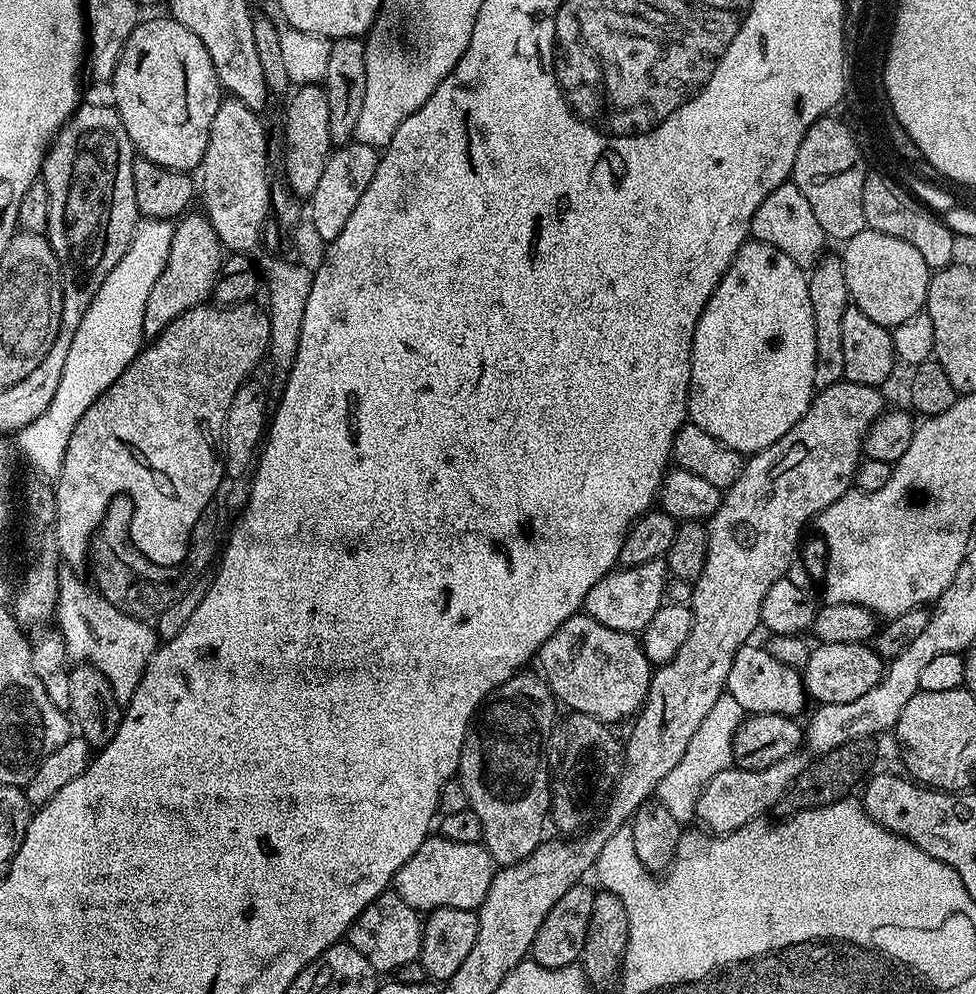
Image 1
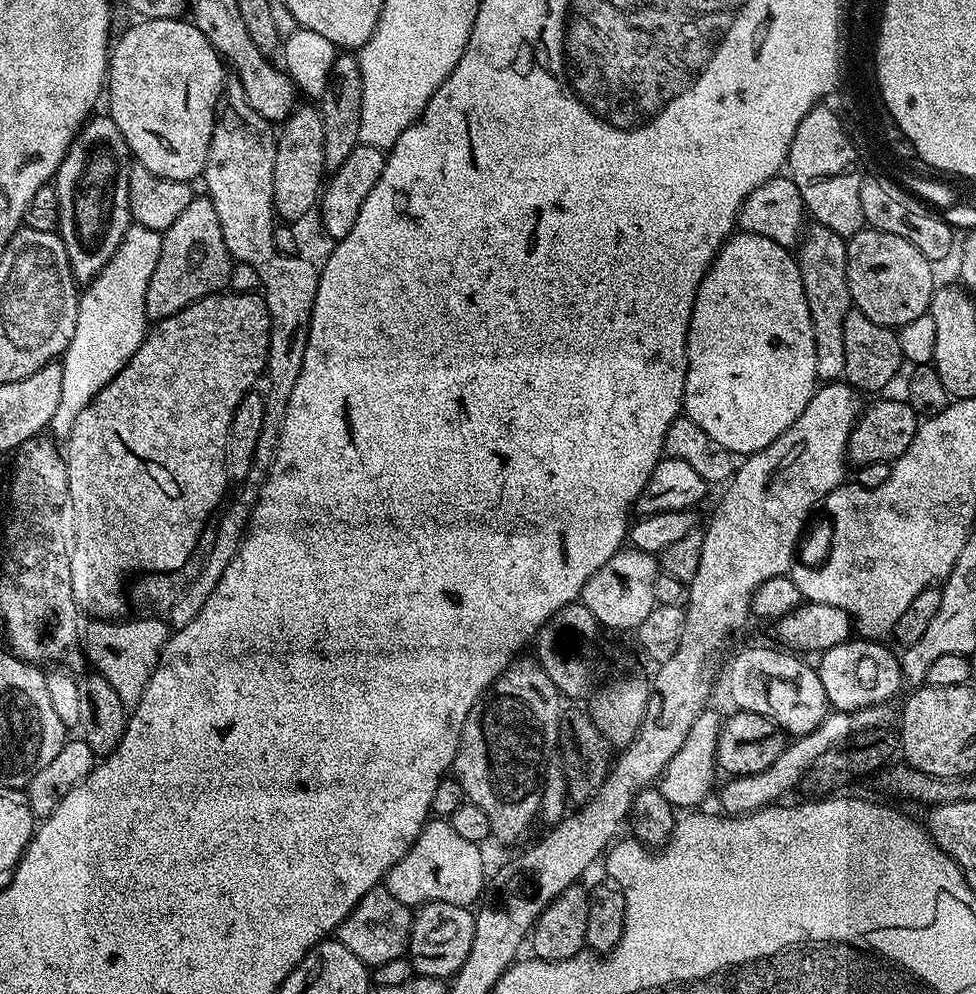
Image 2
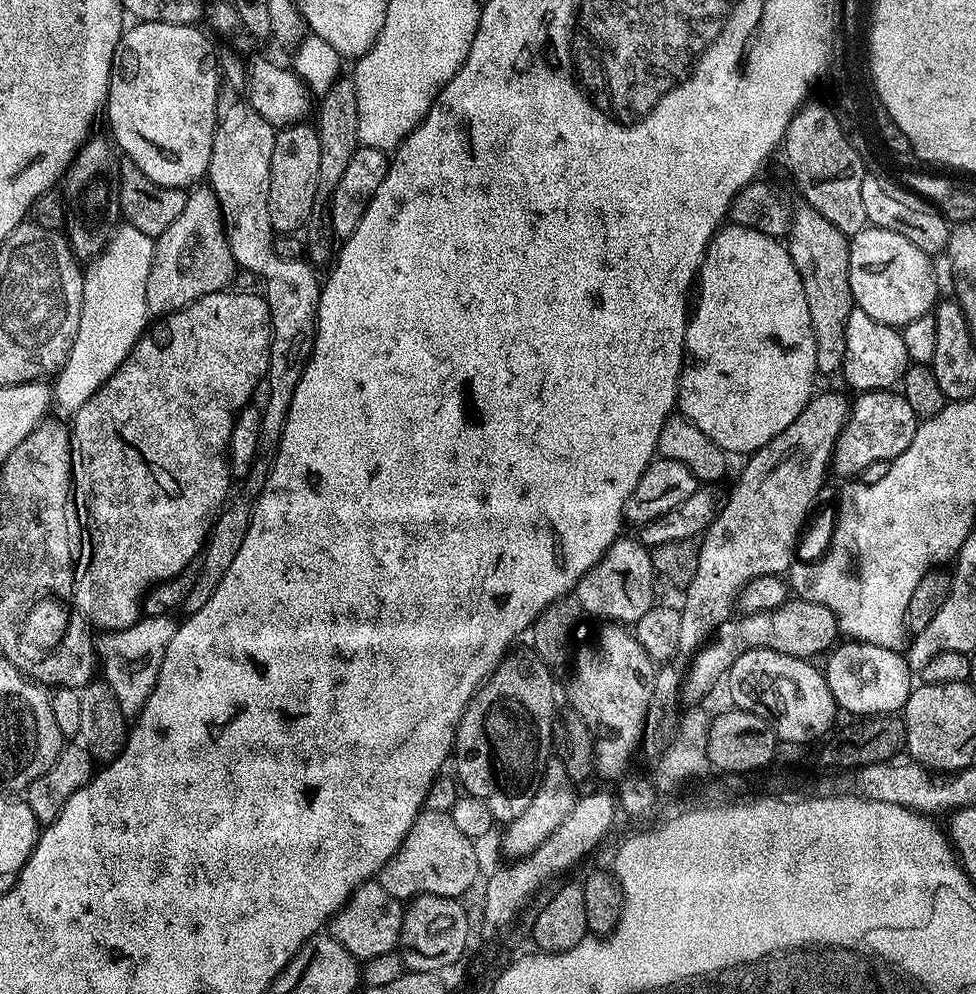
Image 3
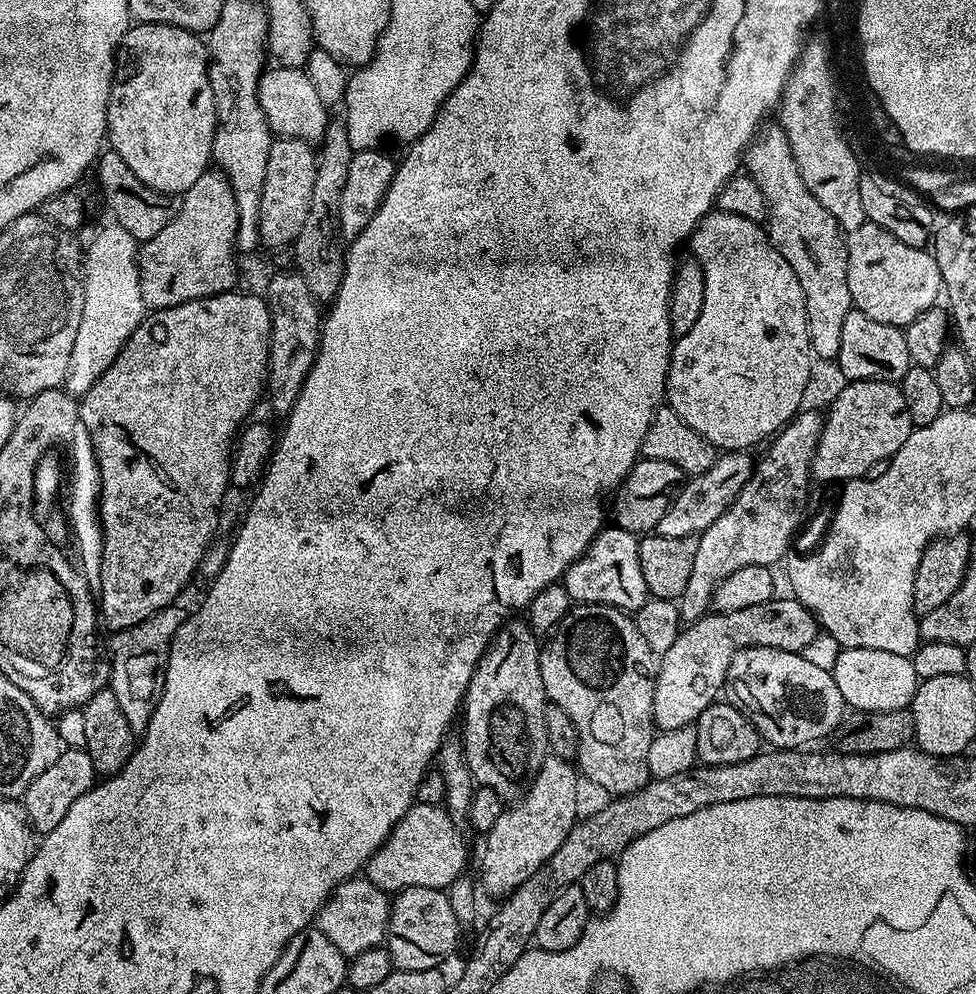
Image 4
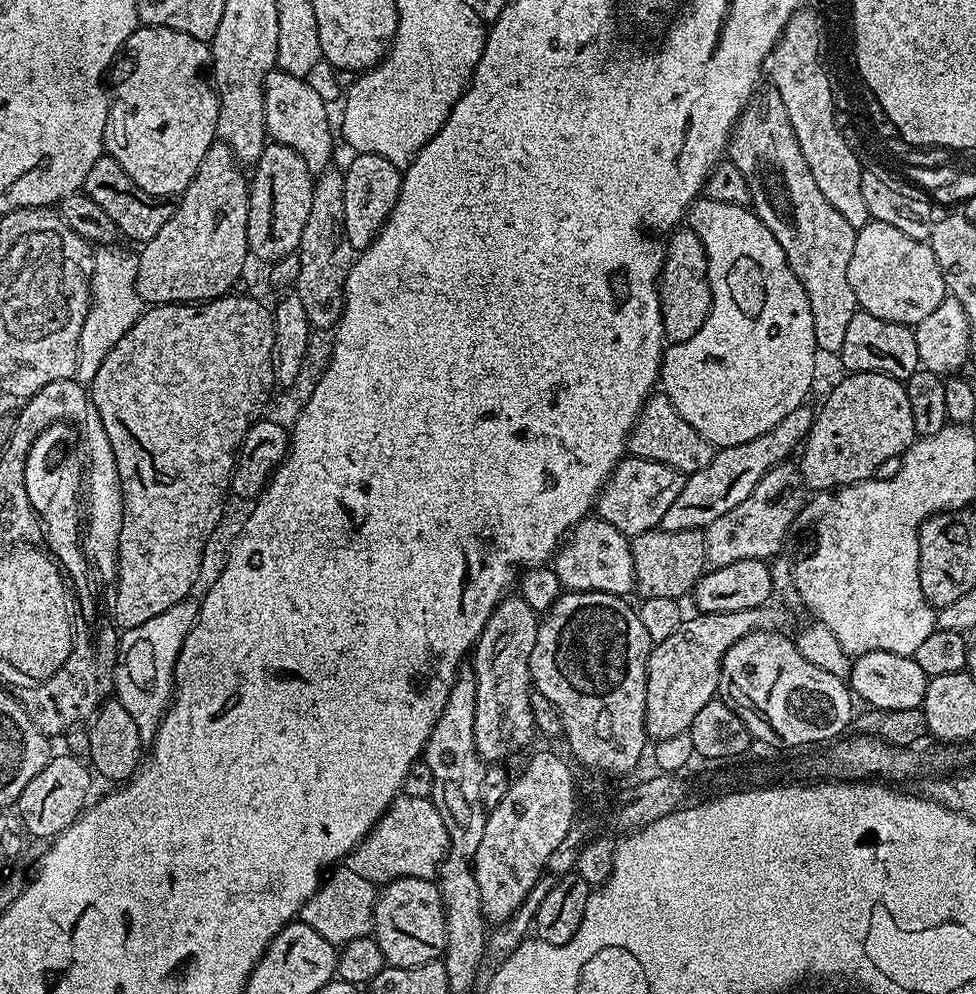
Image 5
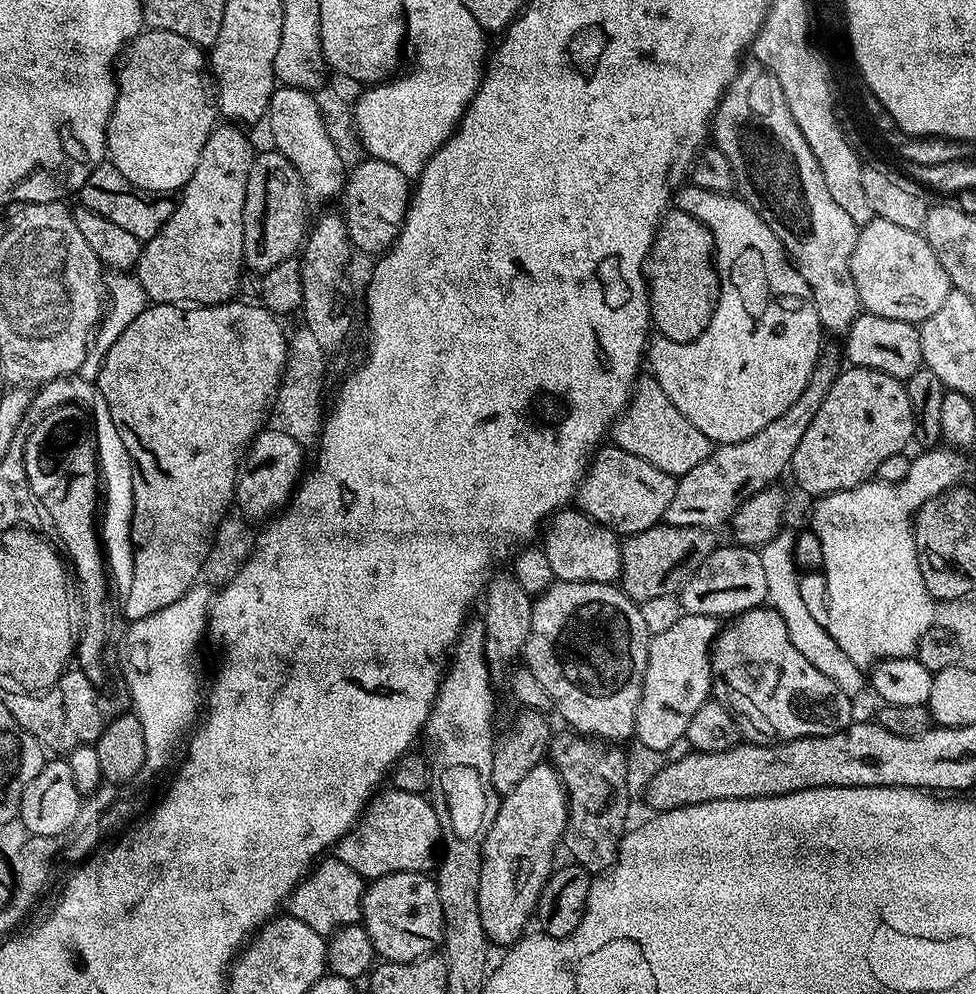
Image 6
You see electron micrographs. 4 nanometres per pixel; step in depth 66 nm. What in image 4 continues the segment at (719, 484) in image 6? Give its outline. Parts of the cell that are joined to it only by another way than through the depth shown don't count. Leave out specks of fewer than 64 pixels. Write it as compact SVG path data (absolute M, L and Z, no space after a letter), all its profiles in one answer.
M747 451L724 452L717 455L714 466L710 466L710 470L691 477L674 498L672 505L668 507L668 512L662 514L662 518L656 523L655 535L682 538L699 534L709 528L732 505L733 498L751 478L754 460L753 457L748 456L751 455Z

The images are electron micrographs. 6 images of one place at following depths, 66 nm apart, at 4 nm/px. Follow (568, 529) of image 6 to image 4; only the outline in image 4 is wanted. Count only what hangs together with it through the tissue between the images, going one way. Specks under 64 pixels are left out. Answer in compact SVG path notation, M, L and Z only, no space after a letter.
M615 526L601 527L588 551L564 571L562 583L566 594L577 604L613 604L629 614L635 613L650 598L638 558L639 549L637 533Z

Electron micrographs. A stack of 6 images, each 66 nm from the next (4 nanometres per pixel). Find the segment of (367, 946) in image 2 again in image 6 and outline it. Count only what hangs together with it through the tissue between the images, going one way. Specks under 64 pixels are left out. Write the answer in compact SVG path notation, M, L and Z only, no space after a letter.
M338 858L328 859L321 859L286 901L287 915L298 922L306 922L310 930L325 938L332 936L337 929L361 923L366 887L364 877L354 874L346 862Z

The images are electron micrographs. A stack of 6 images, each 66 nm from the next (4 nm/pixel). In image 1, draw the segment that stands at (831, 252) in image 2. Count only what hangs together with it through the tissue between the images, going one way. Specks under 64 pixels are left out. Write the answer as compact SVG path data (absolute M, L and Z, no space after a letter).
M825 254L816 261L815 268L807 273L808 289L810 290L810 306L814 306L814 334L816 335L816 357L814 358L814 389L834 386L844 379L844 367L840 364L842 355L842 314L850 307L850 297L846 286L846 270L844 261L839 255Z

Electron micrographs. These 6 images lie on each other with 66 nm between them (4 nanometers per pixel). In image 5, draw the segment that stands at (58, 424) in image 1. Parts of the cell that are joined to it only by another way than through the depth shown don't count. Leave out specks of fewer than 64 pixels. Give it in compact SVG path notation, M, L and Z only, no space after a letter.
M97 247L90 260L90 303L80 335L80 353L75 374L75 379L85 386L91 385L106 354L110 354L118 338L122 338L122 334L126 334L126 330L138 322L142 311L142 301L136 289L137 253L127 252L120 247Z

